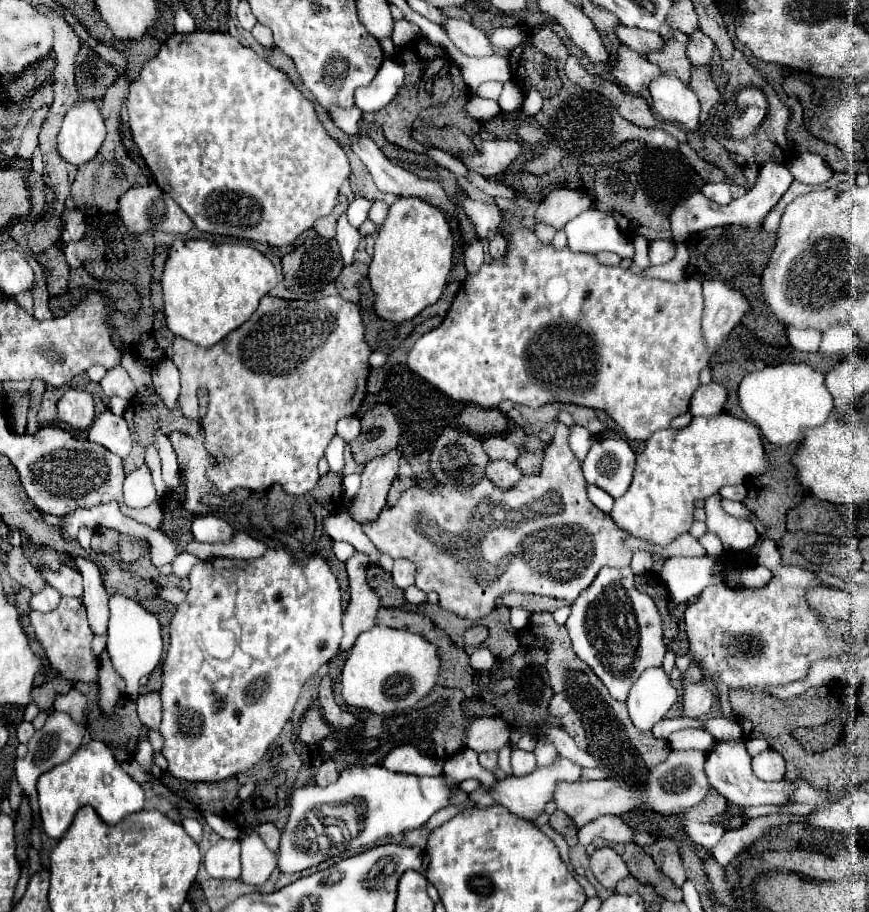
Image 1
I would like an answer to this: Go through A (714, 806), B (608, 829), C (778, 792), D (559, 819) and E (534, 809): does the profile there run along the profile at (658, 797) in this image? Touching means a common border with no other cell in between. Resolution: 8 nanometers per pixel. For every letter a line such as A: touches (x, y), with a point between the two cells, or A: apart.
A: touches (696, 804)
B: touches (598, 817)
C: touches (705, 772)
D: touches (568, 816)
E: touches (561, 780)

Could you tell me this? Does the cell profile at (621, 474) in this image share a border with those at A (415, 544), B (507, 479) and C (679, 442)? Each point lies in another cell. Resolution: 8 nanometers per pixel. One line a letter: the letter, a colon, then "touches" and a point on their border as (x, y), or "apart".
A: touches (582, 473)
B: apart
C: touches (631, 479)

